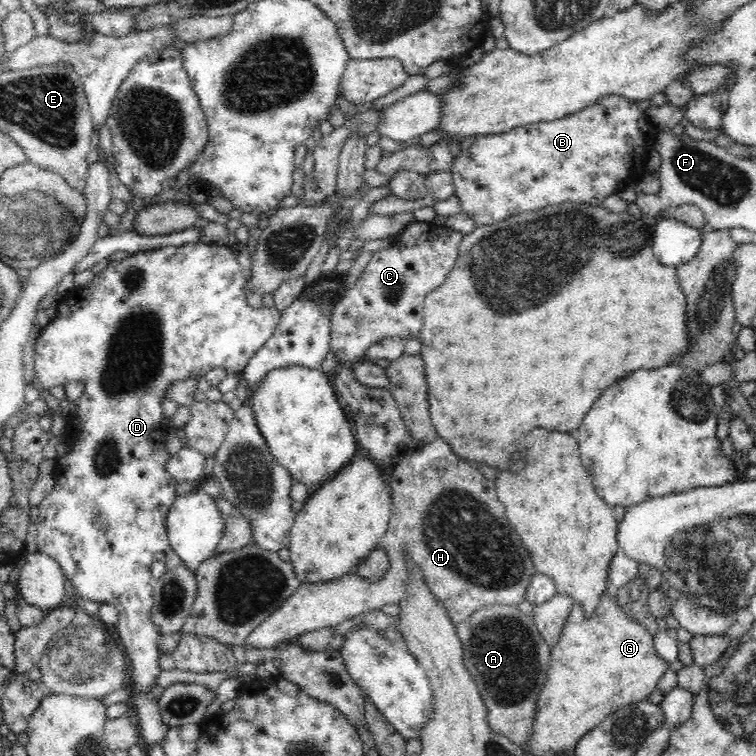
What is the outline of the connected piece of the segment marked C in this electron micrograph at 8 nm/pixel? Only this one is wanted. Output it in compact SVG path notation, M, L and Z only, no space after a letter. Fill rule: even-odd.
M417 221L398 233L392 246L373 254L362 274L357 278L354 287L347 290L333 308L329 345L330 352L341 364L349 365L353 361L362 359L366 350L382 339L418 338L424 325L425 298L430 291L442 286L446 276L454 268L464 235L445 225Z

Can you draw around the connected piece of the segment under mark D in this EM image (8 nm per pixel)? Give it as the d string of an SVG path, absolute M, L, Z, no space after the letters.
M194 242L194 244L184 244L183 246L168 246L158 248L157 250L141 251L134 253L131 257L120 262L111 262L100 274L95 275L92 284L86 287L79 287L76 290L67 287L62 291L59 304L57 305L56 317L41 331L37 338L34 349L34 378L33 382L44 395L54 386L66 386L72 380L82 380L85 383L85 389L76 400L77 413L69 416L68 432L66 436L68 441L72 443L72 450L68 454L64 454L61 458L56 459L53 470L56 482L52 492L44 498L38 505L37 520L37 550L51 556L62 567L67 578L71 579L74 590L79 593L80 598L100 603L112 603L118 609L119 620L117 628L120 635L120 642L124 644L127 659L130 662L129 677L132 696L130 699L131 712L136 715L139 722L139 734L146 742L149 748L161 746L162 742L167 738L168 730L171 728L164 723L159 710L159 700L154 698L150 700L147 694L152 688L157 686L157 676L162 671L160 664L159 645L161 635L158 627L154 624L151 610L153 603L152 576L150 573L150 564L154 562L154 554L156 552L164 552L171 548L169 538L167 537L166 519L168 511L172 503L176 500L177 482L169 475L168 462L172 458L168 453L161 433L166 429L162 419L162 400L168 397L170 388L181 386L184 379L188 377L204 376L207 370L211 368L222 367L229 373L241 372L246 368L250 358L272 338L275 329L281 320L281 312L274 308L262 306L256 309L250 306L246 299L245 286L246 278L242 273L238 258L232 248L228 246L217 246L216 244L203 244Z

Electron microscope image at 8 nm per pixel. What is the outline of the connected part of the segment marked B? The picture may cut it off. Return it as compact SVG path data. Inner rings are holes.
M606 95L602 100L587 106L584 110L563 116L553 121L542 121L533 125L517 126L514 130L500 134L476 135L473 143L468 149L461 151L455 158L451 173L454 178L455 196L460 200L462 211L474 220L476 226L492 225L515 216L519 213L534 212L543 210L548 206L560 205L563 202L586 202L592 206L604 207L604 201L608 196L617 194L620 183L638 183L645 173L648 152L648 119L644 111L640 110L637 101L631 101L620 95Z

